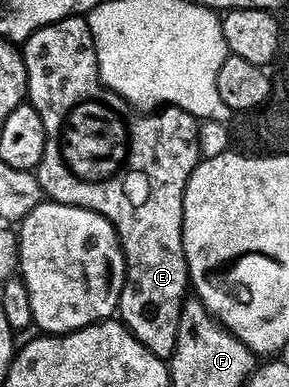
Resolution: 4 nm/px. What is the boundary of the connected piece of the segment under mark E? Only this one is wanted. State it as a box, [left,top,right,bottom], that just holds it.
[21,16,201,358]

